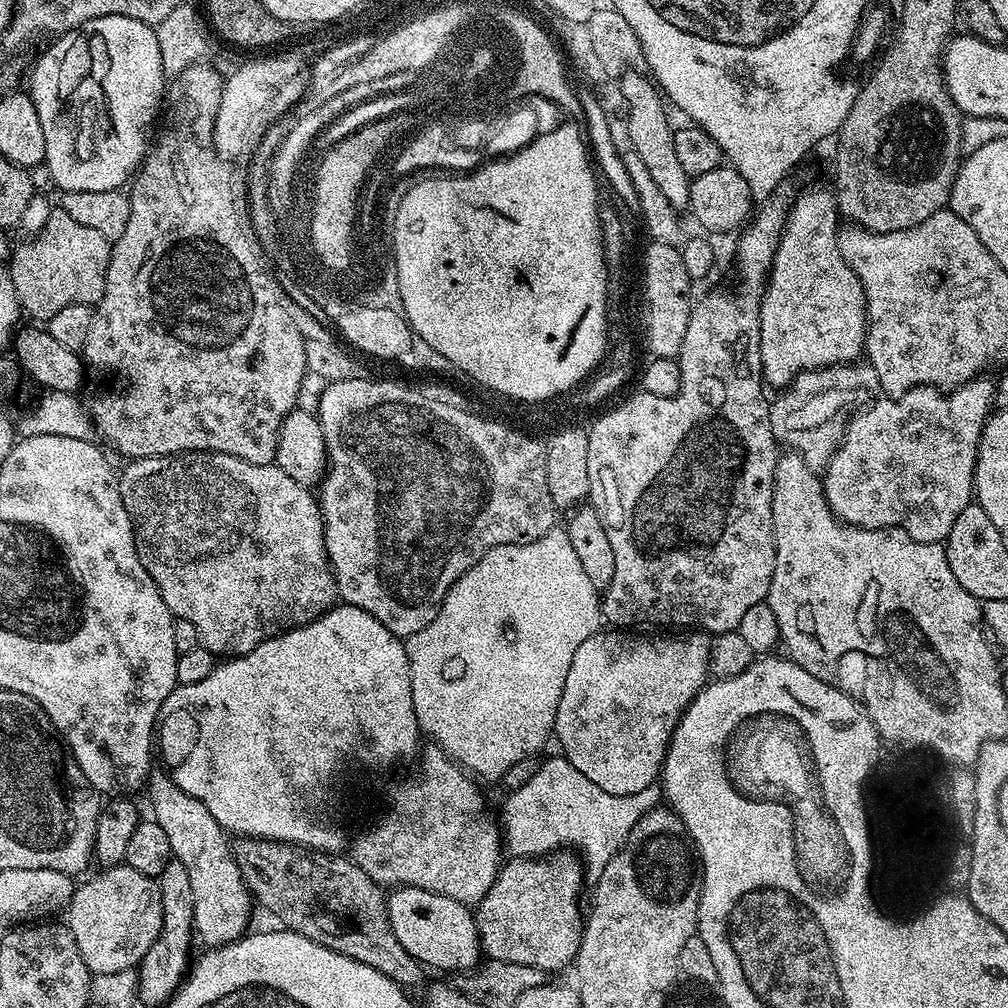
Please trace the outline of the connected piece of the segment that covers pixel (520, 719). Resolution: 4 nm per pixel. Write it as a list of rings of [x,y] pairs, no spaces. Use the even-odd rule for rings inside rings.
[[[553,530],[530,544],[503,544],[489,550],[446,594],[434,622],[430,622],[430,626],[420,630],[418,634],[407,637],[412,697],[421,729],[427,735],[429,732],[436,739],[433,741],[461,768],[477,777],[485,776],[486,779],[494,782],[499,781],[503,773],[516,762],[522,761],[527,756],[537,755],[540,752],[539,748],[547,742],[548,736],[550,740],[553,735],[558,702],[566,686],[566,674],[570,674],[570,662],[574,662],[574,654],[578,646],[582,646],[582,642],[586,642],[586,638],[590,638],[601,627],[601,599],[601,593],[590,583],[588,575],[582,571],[582,562],[578,562],[578,554],[574,554],[574,546],[570,546],[567,531]]]

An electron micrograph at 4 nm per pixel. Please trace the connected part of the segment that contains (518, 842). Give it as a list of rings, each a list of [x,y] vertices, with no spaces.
[[[557,754],[541,763],[537,773],[530,782],[526,782],[520,789],[509,791],[504,800],[504,820],[502,816],[502,832],[506,837],[506,844],[512,847],[511,855],[544,858],[557,850],[575,850],[589,877],[599,876],[601,870],[623,848],[626,838],[630,838],[630,830],[638,826],[638,822],[651,808],[657,807],[662,800],[662,788],[659,783],[646,786],[646,790],[638,790],[638,794],[606,794],[602,786],[590,782],[582,770],[578,770],[571,759]]]

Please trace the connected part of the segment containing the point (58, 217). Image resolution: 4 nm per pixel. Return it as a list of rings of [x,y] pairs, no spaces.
[[[53,210],[36,232],[33,240],[16,244],[7,261],[8,273],[14,282],[16,297],[25,317],[47,322],[65,306],[95,306],[106,290],[106,270],[112,244],[98,230],[90,230],[74,222],[70,214]]]

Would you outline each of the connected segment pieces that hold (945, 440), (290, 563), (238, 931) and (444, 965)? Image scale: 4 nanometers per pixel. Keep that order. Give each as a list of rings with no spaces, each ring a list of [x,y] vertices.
[[[981,374],[976,379],[948,391],[939,388],[911,388],[909,392],[904,392],[895,398],[876,398],[871,401],[863,410],[857,411],[849,419],[844,429],[844,440],[840,444],[840,449],[832,455],[832,461],[828,467],[823,469],[822,483],[824,494],[830,510],[844,521],[845,524],[853,524],[855,528],[901,528],[910,538],[923,544],[943,543],[950,534],[950,526],[954,526],[954,521],[966,506],[974,500],[974,481],[976,479],[976,451],[980,445],[980,435],[984,429],[984,424],[994,411],[994,401],[996,399],[996,380],[987,375]]]
[[[173,452],[170,456],[151,456],[125,465],[124,472],[122,468],[118,479],[122,506],[126,506],[126,514],[130,514],[138,558],[142,566],[146,566],[146,574],[154,578],[154,586],[158,586],[158,594],[162,594],[162,602],[166,602],[173,617],[186,618],[186,622],[191,622],[194,630],[198,630],[200,647],[210,650],[213,656],[217,658],[245,656],[263,640],[272,639],[278,630],[291,630],[309,624],[311,620],[317,620],[337,603],[336,579],[332,573],[332,563],[328,560],[324,541],[324,519],[320,513],[319,499],[309,489],[294,482],[294,478],[290,478],[290,474],[286,474],[281,468],[277,468],[275,463],[251,464],[242,458],[217,452]]]
[[[156,770],[149,775],[147,792],[148,800],[152,803],[151,815],[158,826],[166,830],[174,859],[182,862],[182,866],[186,866],[186,874],[190,874],[190,890],[194,902],[192,927],[199,943],[201,940],[208,944],[204,946],[209,949],[233,944],[249,931],[248,919],[254,909],[254,897],[244,883],[233,845],[224,828],[218,826],[208,807],[198,802],[198,798],[190,798],[190,794],[186,794],[186,790],[174,783],[167,771]]]
[[[400,886],[393,892],[396,893],[387,897],[390,926],[394,930],[394,938],[402,942],[404,949],[415,960],[429,969],[441,968],[444,972],[455,974],[475,969],[481,963],[480,935],[476,929],[476,917],[469,905],[421,888]]]

